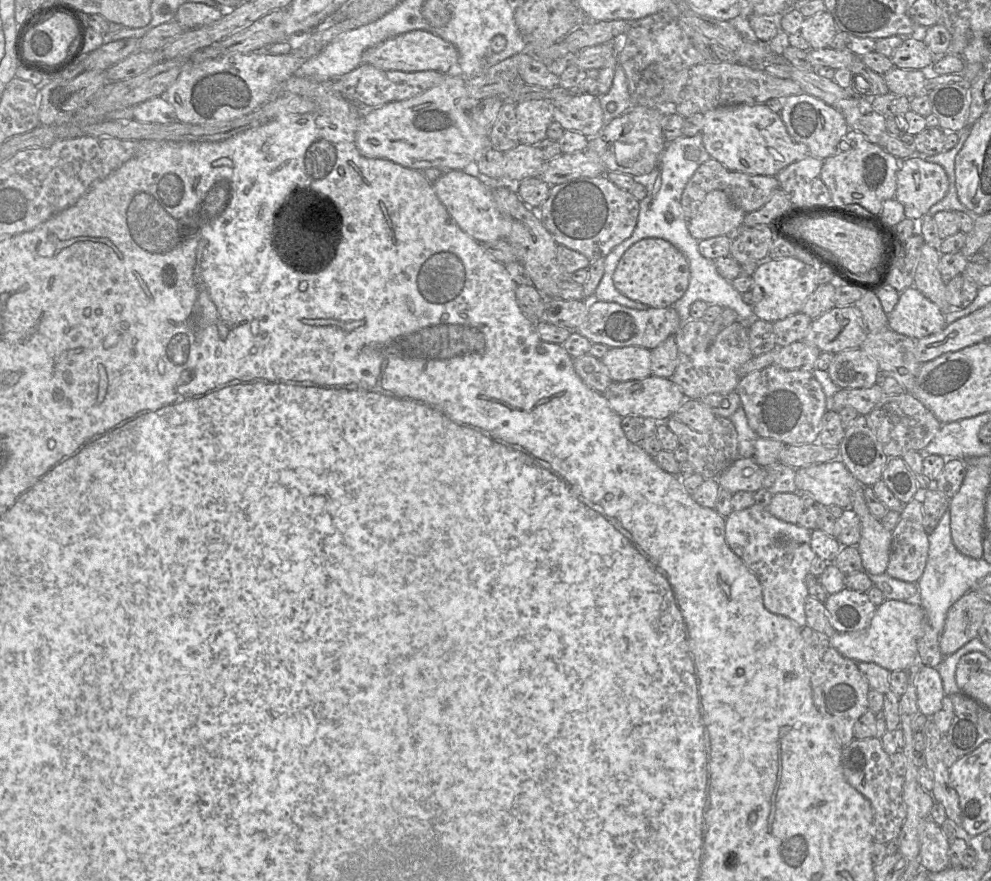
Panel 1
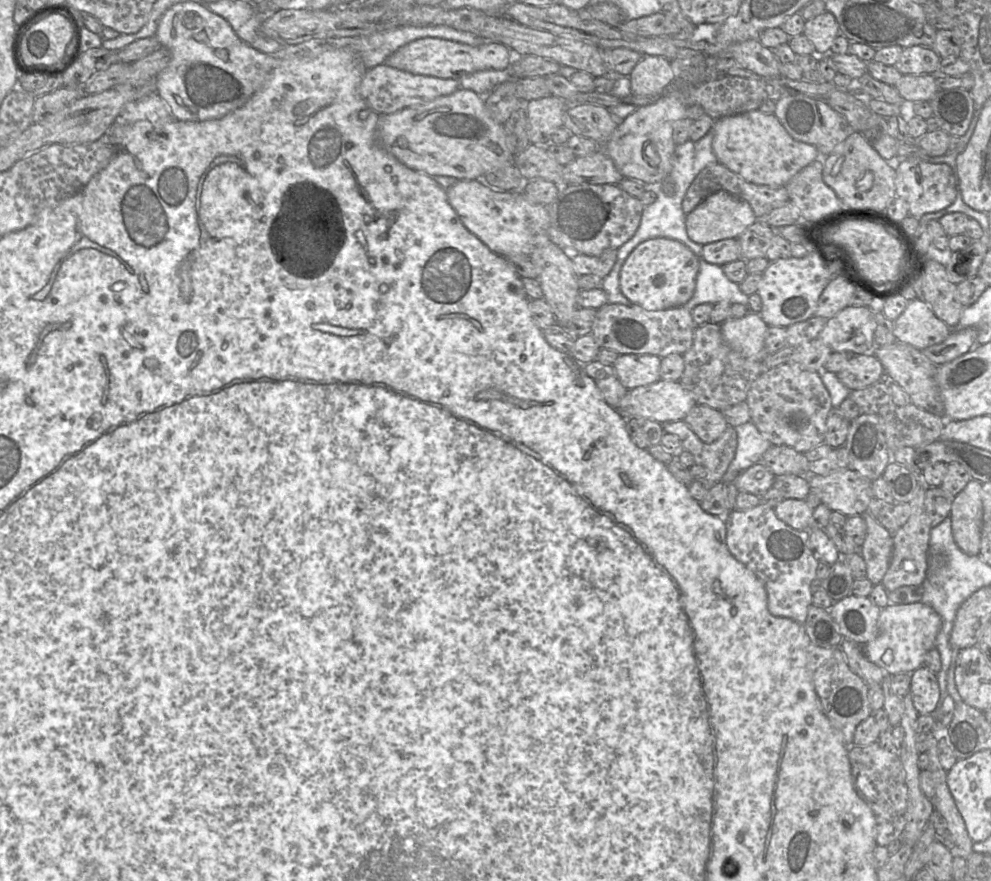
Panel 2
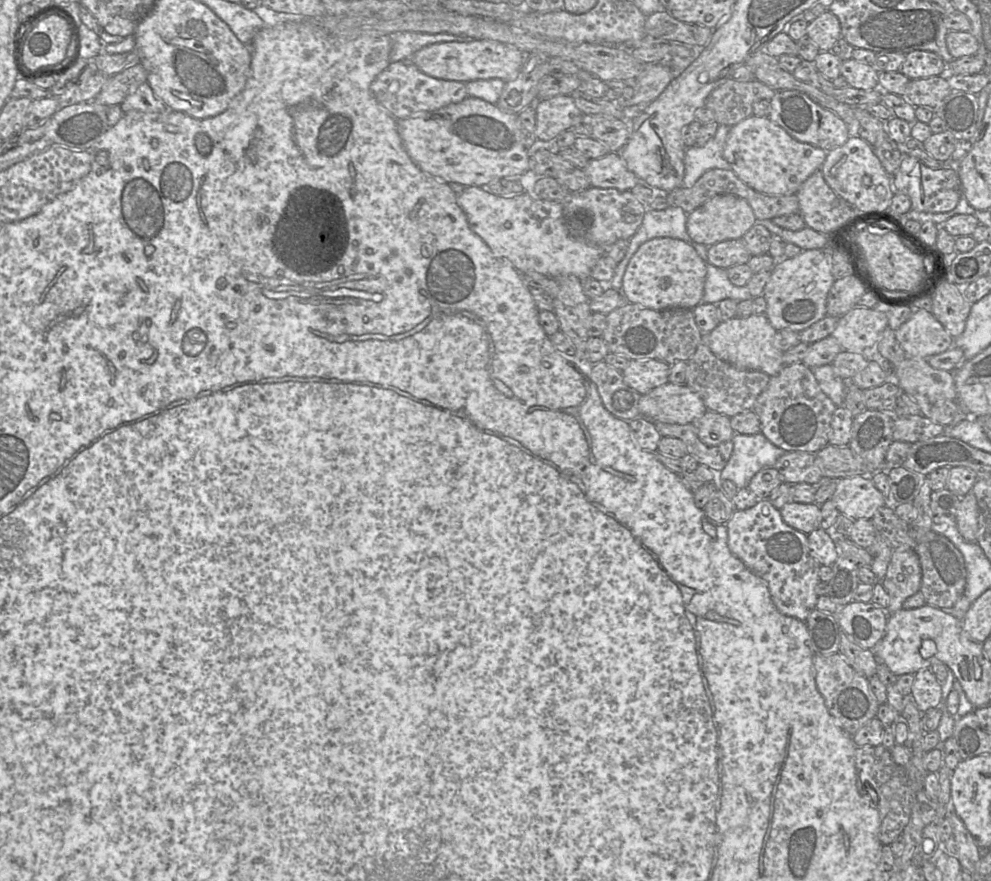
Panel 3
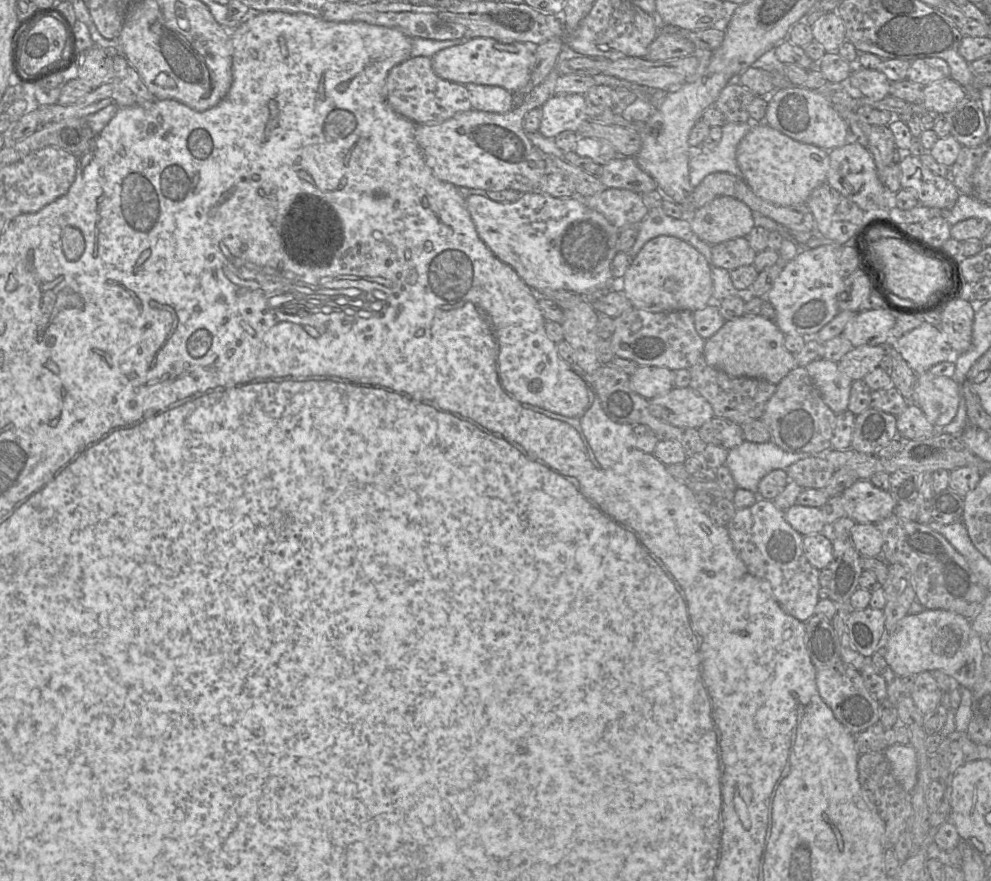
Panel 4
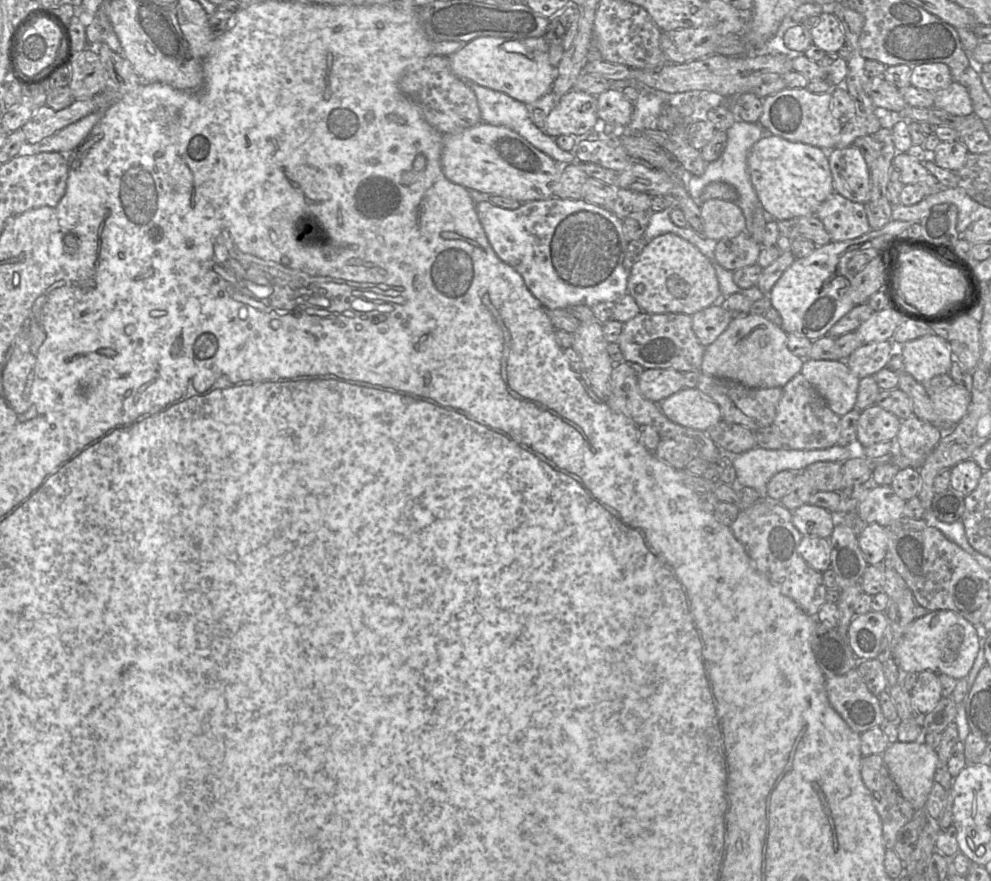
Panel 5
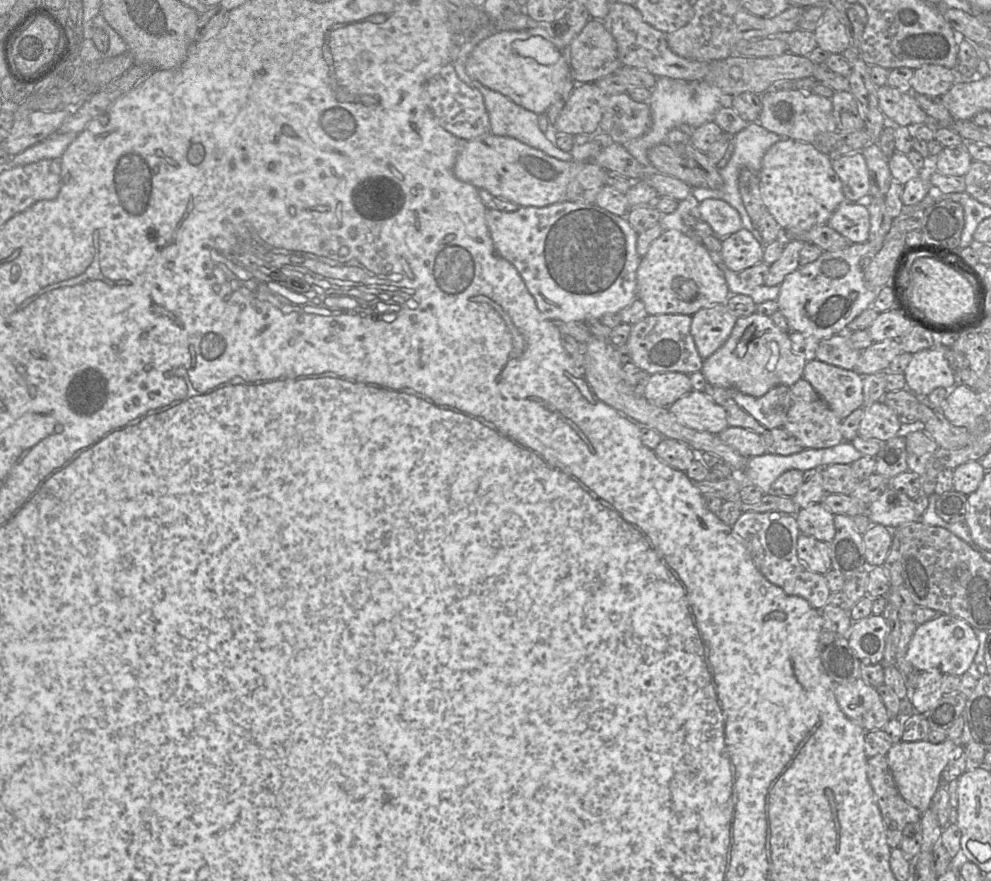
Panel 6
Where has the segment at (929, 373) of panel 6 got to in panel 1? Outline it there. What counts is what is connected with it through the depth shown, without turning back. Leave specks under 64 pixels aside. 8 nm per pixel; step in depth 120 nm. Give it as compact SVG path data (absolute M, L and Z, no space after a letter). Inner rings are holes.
M914 286L900 293L896 306L887 317L891 330L915 340L937 333L946 326L940 308Z

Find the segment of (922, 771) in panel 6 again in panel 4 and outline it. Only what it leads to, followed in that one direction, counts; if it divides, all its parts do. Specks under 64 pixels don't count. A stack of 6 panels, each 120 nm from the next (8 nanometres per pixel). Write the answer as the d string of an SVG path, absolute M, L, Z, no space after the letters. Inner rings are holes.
M893 744L883 750L892 774L905 791L911 793L917 783L918 763L910 744Z

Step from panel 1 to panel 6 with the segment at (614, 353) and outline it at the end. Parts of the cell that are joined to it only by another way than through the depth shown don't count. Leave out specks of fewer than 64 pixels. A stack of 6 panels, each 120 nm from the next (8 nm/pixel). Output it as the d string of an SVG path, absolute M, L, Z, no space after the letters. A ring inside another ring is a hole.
M662 372L650 375L642 395L657 407L669 407L692 390L689 375L680 372Z

